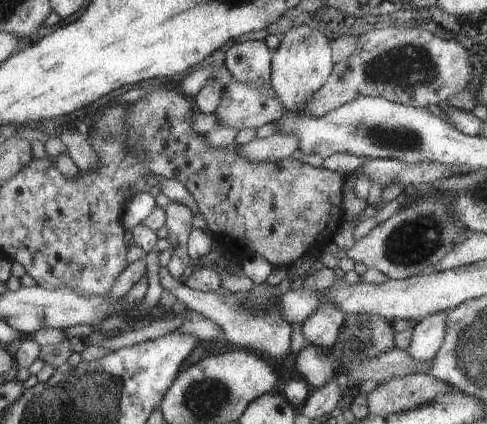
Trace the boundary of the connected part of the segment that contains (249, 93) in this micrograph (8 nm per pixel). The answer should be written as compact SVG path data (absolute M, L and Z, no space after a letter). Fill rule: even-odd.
M231 82L224 88L215 116L220 126L258 128L275 123L287 111L270 82Z

